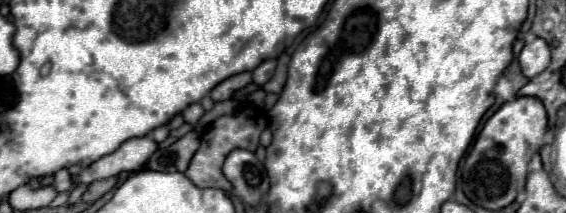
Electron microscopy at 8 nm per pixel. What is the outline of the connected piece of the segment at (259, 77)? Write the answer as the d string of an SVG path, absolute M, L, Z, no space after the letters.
M265 60L265 62L261 62L261 64L253 70L253 82L259 84L259 86L263 86L263 84L269 80L269 76L273 74L273 70L275 70L275 60Z

